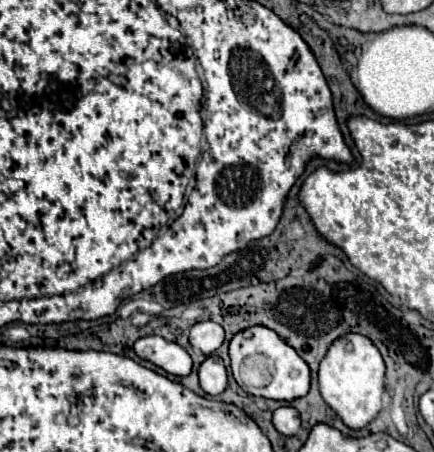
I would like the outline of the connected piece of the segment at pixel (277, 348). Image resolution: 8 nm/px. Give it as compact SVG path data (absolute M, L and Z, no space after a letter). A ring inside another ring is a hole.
M250 326L250 328L246 328L246 330L240 330L240 332L236 332L234 334L234 338L230 340L230 360L232 360L232 370L234 370L234 378L236 378L236 382L242 386L242 390L246 390L248 394L252 394L252 396L262 396L262 398L274 398L274 400L286 400L286 402L290 402L290 400L294 400L294 398L300 398L300 396L304 396L306 392L308 392L308 388L310 388L310 370L308 370L308 364L298 356L298 352L290 346L290 344L286 344L274 330L270 330L270 328L266 328L266 326ZM244 360L256 360L256 366L260 366L260 364L264 364L264 366L260 366L258 370L256 370L256 374L260 374L260 376L242 376L242 368L244 368Z

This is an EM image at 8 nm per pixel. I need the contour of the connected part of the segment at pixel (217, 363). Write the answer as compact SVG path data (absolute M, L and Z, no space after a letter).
M212 354L208 356L200 368L198 368L198 376L200 376L200 386L206 394L220 394L224 392L226 384L228 384L228 376L226 376L226 368L224 368L224 362L220 356Z

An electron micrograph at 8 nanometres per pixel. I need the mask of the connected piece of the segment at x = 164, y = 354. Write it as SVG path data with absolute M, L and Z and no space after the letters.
M162 336L138 338L134 342L134 352L138 354L138 358L148 360L176 376L186 376L192 370L192 360L188 352L176 342L164 340Z

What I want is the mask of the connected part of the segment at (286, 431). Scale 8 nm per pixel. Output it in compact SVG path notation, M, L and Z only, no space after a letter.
M280 406L274 410L272 424L284 436L294 436L300 430L300 414L292 406Z

